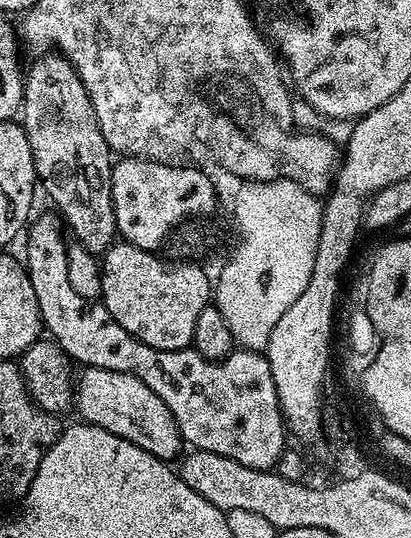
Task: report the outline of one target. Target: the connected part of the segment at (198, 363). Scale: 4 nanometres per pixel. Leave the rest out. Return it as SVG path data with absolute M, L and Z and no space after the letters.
M55 213L39 214L31 219L27 227L26 237L23 239L24 254L28 257L26 269L30 276L30 284L34 284L40 321L43 329L52 333L49 334L51 341L56 342L67 352L73 363L81 367L96 366L99 370L113 370L138 376L138 380L142 380L146 388L150 388L150 392L154 392L154 396L158 396L158 400L162 400L162 404L170 408L172 418L180 430L181 439L187 445L189 442L189 447L214 452L230 460L238 460L238 464L246 464L246 468L272 470L286 449L286 427L284 413L280 411L278 392L274 388L274 376L270 376L267 357L255 350L236 348L219 362L212 362L191 348L155 350L150 348L150 344L142 344L142 340L130 336L130 332L126 332L126 328L122 328L122 324L118 324L118 320L114 320L114 316L110 316L110 312L106 312L106 308L99 301L78 296L78 292L74 292L68 267L69 243L64 242L65 231L62 229L61 219Z

